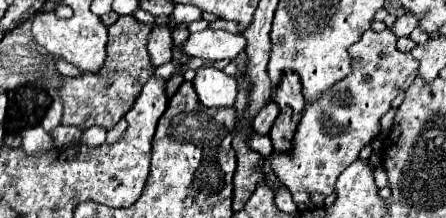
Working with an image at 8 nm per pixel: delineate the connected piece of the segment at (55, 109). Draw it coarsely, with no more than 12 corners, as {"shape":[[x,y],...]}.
{"shape":[[62,102],[50,104],[42,126],[48,132],[62,124]]}

